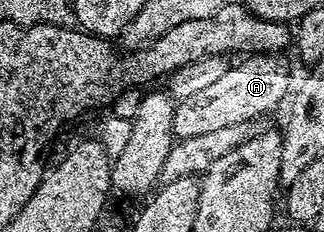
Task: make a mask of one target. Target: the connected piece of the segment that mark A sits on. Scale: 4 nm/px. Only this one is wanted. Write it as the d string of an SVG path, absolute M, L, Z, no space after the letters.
M251 54L240 64L232 63L217 82L191 98L178 101L175 105L173 126L179 140L197 138L201 134L223 134L226 128L247 124L266 112L271 112L279 103L288 99L291 88L291 68L283 54Z

